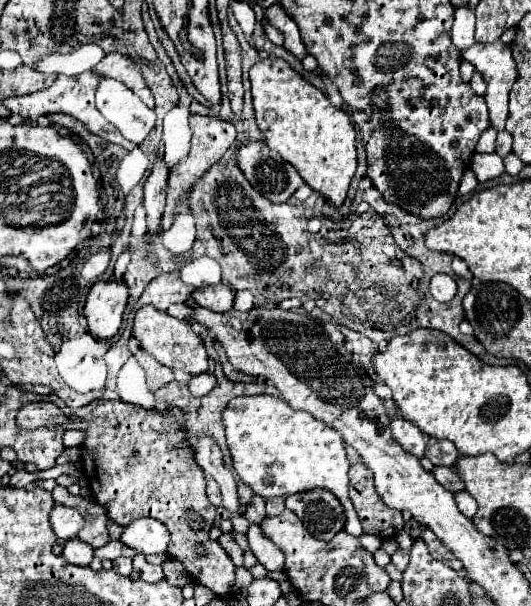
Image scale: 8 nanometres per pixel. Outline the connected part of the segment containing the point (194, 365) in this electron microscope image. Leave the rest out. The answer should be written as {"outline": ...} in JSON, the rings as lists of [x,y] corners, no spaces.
{"outline":[[[143,306],[135,312],[135,322],[133,322],[133,336],[139,340],[139,346],[151,354],[157,362],[163,366],[169,366],[173,370],[183,370],[191,376],[207,372],[209,364],[205,358],[205,346],[203,340],[193,332],[191,324],[187,320],[179,320],[169,316],[167,312],[159,312],[153,306]]]}

